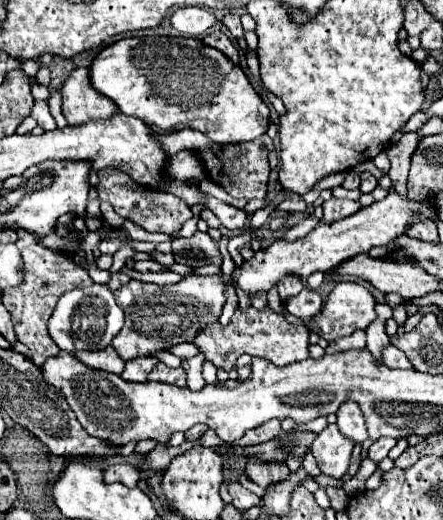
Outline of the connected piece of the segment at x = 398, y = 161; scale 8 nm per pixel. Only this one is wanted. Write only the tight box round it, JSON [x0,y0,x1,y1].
[387,132,419,196]

